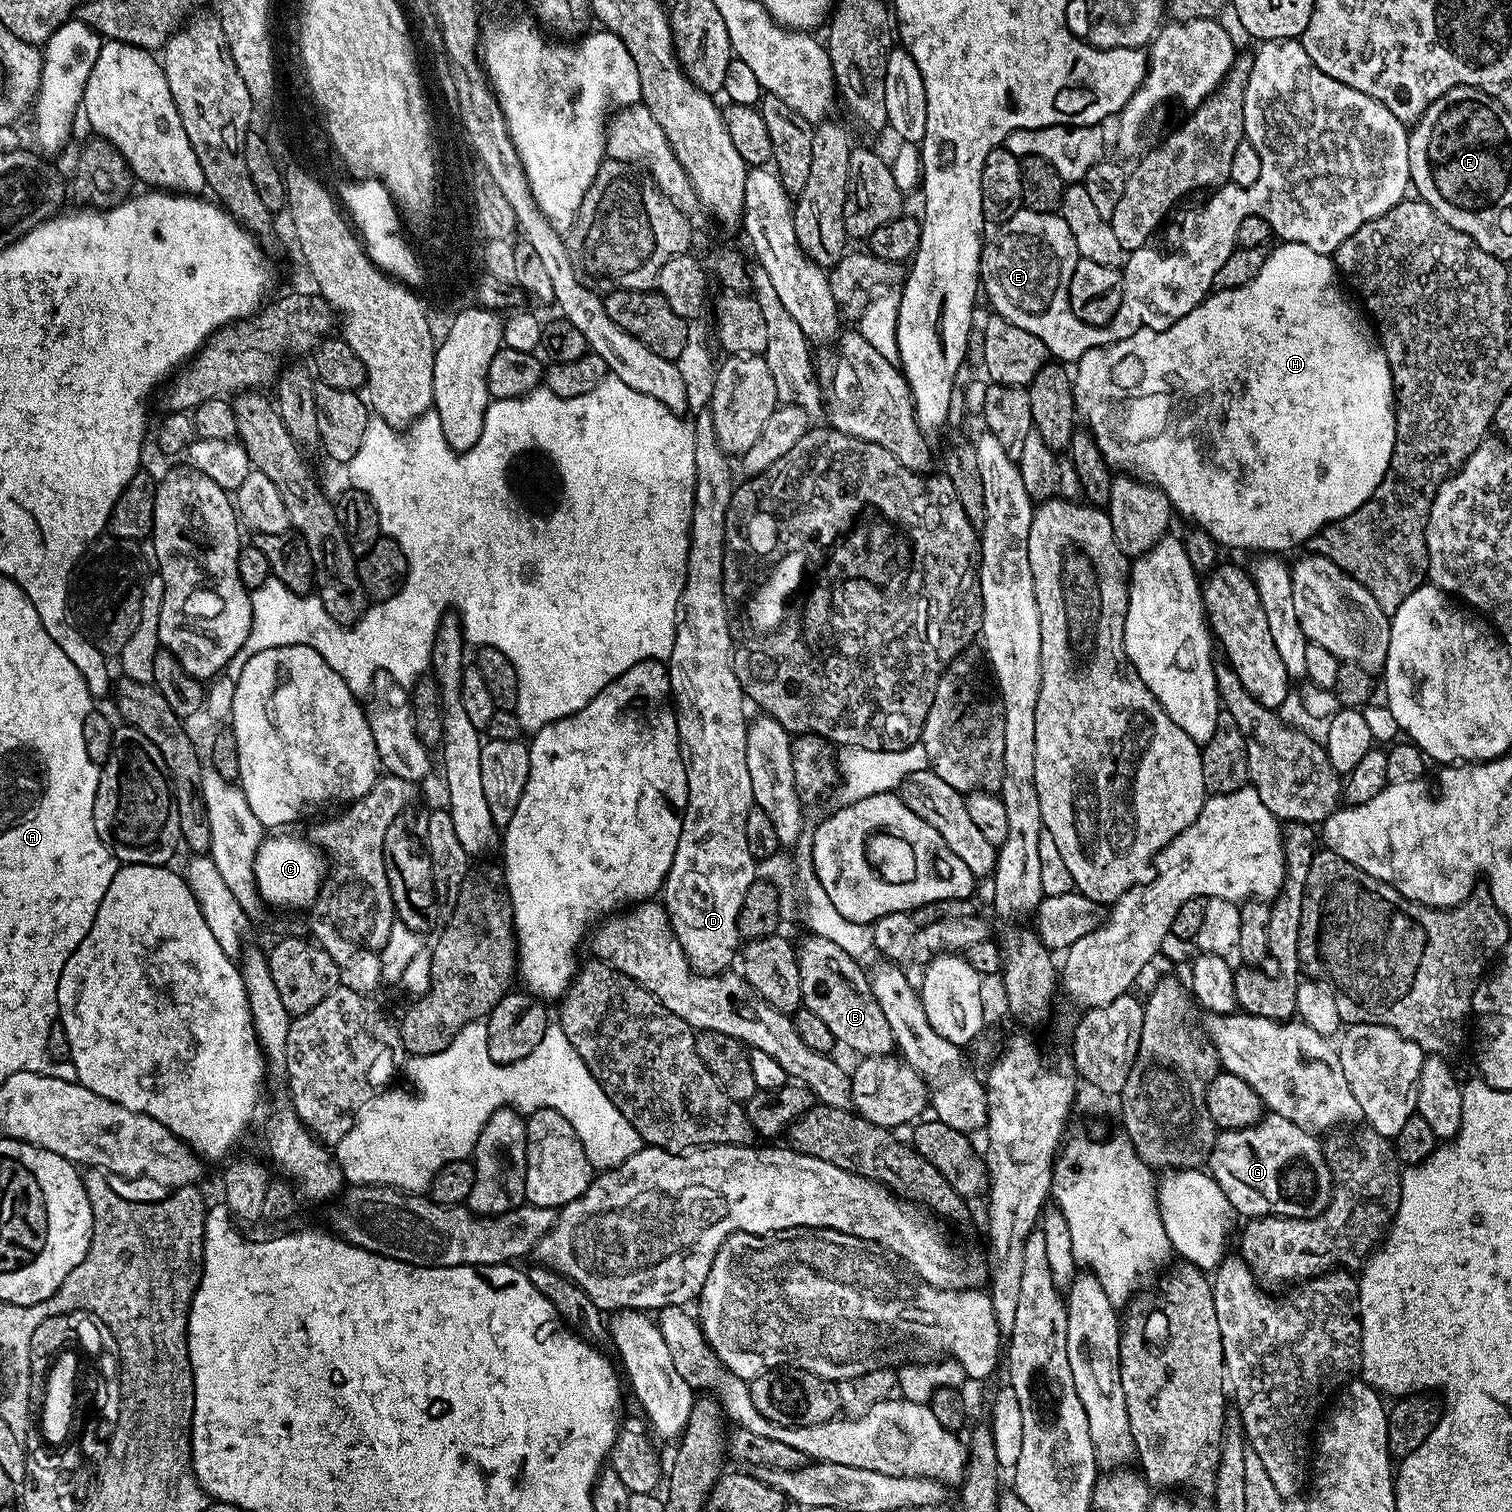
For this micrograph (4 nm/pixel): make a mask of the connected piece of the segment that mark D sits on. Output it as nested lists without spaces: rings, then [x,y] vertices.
[[[705,410],[695,413],[694,423],[690,428],[690,435],[694,445],[690,452],[690,468],[694,473],[694,487],[690,492],[690,523],[688,525],[687,539],[688,577],[684,583],[684,589],[680,595],[680,601],[676,604],[676,637],[674,638],[672,653],[668,655],[666,661],[668,681],[672,687],[670,696],[674,701],[676,725],[678,726],[678,734],[680,735],[680,751],[682,753],[682,759],[688,770],[688,805],[684,811],[682,834],[678,838],[678,850],[674,850],[674,862],[670,866],[668,876],[664,879],[662,903],[664,908],[668,911],[668,921],[672,923],[674,934],[678,938],[678,942],[686,954],[688,964],[691,966],[693,973],[719,974],[721,972],[729,971],[729,969],[733,967],[732,959],[734,959],[735,956],[737,959],[738,953],[741,951],[742,941],[740,938],[738,918],[740,917],[740,911],[742,910],[742,902],[744,901],[746,890],[750,890],[750,886],[758,879],[758,861],[756,857],[750,854],[750,846],[746,846],[746,818],[748,817],[750,809],[754,807],[751,794],[749,767],[746,766],[746,738],[749,721],[746,717],[744,718],[744,704],[746,705],[744,690],[740,687],[738,678],[732,669],[730,626],[727,625],[727,608],[724,605],[723,596],[723,554],[724,539],[726,538],[726,510],[730,510],[730,498],[732,497],[732,490],[734,487],[734,479],[732,480],[733,461],[730,459],[729,455],[722,450],[722,446],[719,445],[718,437],[715,433],[714,422],[712,421],[711,411]]]

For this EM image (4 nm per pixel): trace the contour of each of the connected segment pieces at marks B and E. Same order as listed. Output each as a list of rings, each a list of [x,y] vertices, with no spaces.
[[[811,934],[805,935],[806,938],[801,944],[798,944],[798,955],[796,961],[800,967],[800,998],[803,1007],[808,1008],[834,1034],[837,1045],[849,1048],[852,1052],[857,1052],[857,1057],[865,1056],[886,1056],[893,1051],[894,1041],[890,1022],[886,1022],[886,1014],[878,1006],[878,1002],[872,993],[872,984],[868,981],[868,972],[860,969],[861,961],[855,956],[846,954],[846,950],[840,949],[835,942],[829,942],[828,939]]]
[[[1021,210],[997,228],[1000,229],[996,237],[993,240],[991,237],[980,257],[980,279],[991,311],[1006,318],[1006,322],[1014,322],[1014,326],[1022,326],[1022,330],[1030,330],[1034,338],[1042,338],[1057,361],[1076,362],[1092,348],[1114,343],[1118,336],[1125,340],[1143,328],[1161,332],[1174,326],[1178,318],[1186,318],[1180,308],[1168,308],[1172,316],[1160,316],[1160,304],[1152,308],[1152,300],[1148,300],[1148,304],[1144,304],[1144,300],[1140,300],[1140,304],[1128,300],[1128,280],[1122,277],[1122,302],[1107,325],[1082,322],[1074,314],[1068,297],[1070,278],[1080,251],[1074,246],[1074,234],[1070,234],[1064,217],[1054,212]]]

